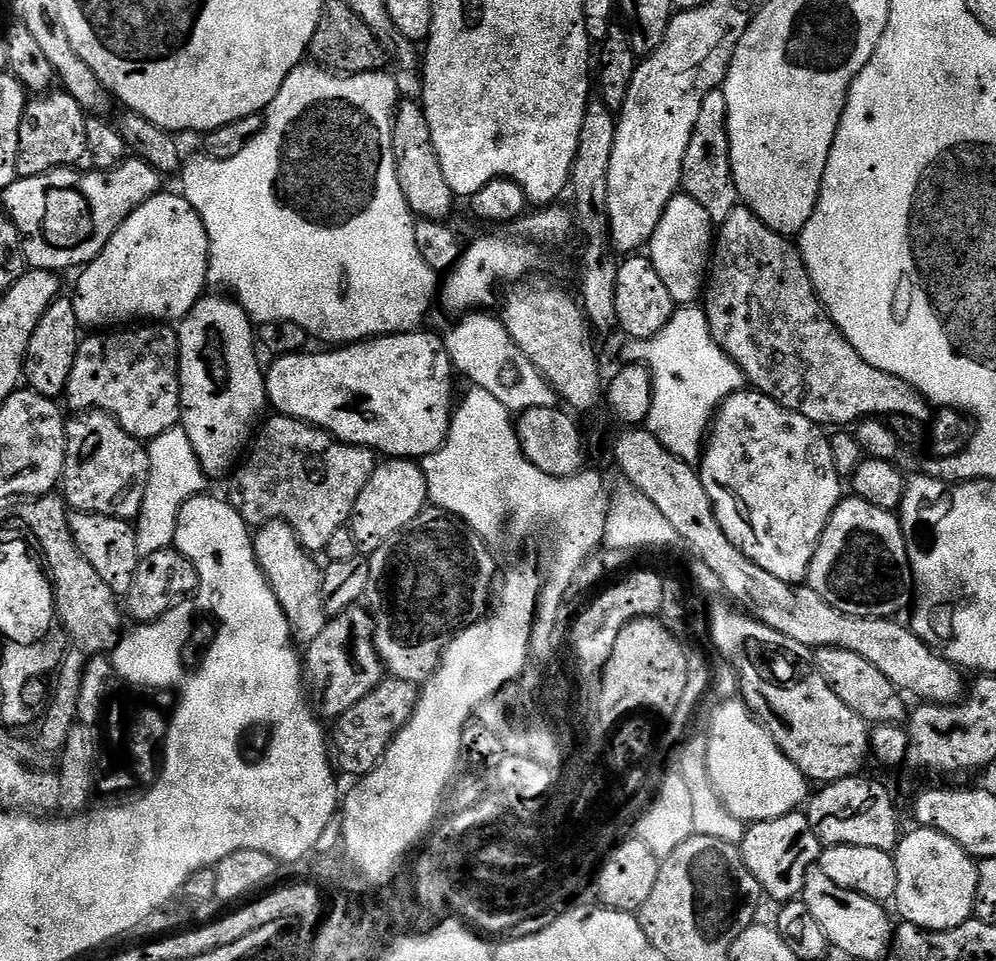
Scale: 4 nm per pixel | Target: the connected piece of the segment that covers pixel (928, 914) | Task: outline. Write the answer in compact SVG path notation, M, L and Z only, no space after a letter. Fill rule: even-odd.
M913 827L913 832L901 835L894 853L896 869L898 870L898 890L894 897L894 905L900 911L900 920L926 928L929 932L945 932L951 928L962 926L973 919L976 910L976 895L978 894L977 861L966 849L942 834L937 828Z

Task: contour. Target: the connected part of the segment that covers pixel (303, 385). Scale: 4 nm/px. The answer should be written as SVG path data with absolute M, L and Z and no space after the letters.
M413 330L411 332L398 332L394 336L378 336L370 340L361 340L355 344L337 347L335 350L324 350L328 352L290 352L286 356L276 356L273 364L267 365L267 392L268 403L279 415L289 416L295 420L301 420L311 424L314 428L320 428L323 432L329 432L331 436L346 444L360 444L364 448L370 448L377 454L383 454L388 458L423 458L434 454L444 445L448 437L448 427L452 424L452 413L454 411L454 400L452 404L452 376L454 369L448 348L444 345L439 335L425 330Z

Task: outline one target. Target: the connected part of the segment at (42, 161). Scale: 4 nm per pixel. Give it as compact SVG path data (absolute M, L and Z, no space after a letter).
M52 90L29 99L22 118L22 142L19 143L18 152L21 176L37 176L65 166L75 166L80 170L91 169L92 155L90 146L86 146L88 119L84 108L63 90Z

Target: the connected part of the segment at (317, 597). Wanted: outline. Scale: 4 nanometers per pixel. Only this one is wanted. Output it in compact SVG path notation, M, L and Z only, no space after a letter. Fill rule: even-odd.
M271 520L259 525L252 537L252 545L258 566L270 582L295 639L310 642L318 638L330 617L324 609L324 573L321 565L316 565L317 557L305 548L286 520Z

